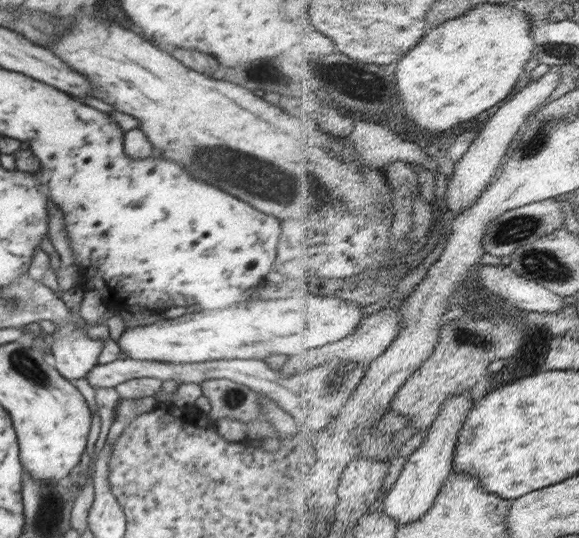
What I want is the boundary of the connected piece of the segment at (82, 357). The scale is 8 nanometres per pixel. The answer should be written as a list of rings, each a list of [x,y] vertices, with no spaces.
[[[79,329],[72,333],[62,333],[61,337],[55,337],[49,352],[54,355],[56,364],[54,367],[58,367],[58,372],[62,375],[70,375],[70,377],[77,377],[78,379],[86,378],[91,369],[98,364],[98,357],[102,353],[104,346],[104,340],[99,335],[82,333]]]

